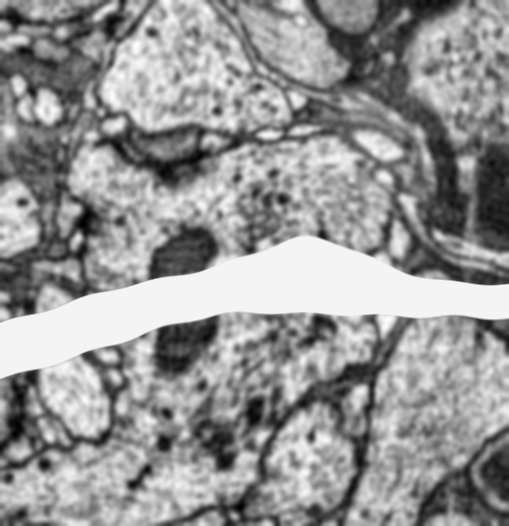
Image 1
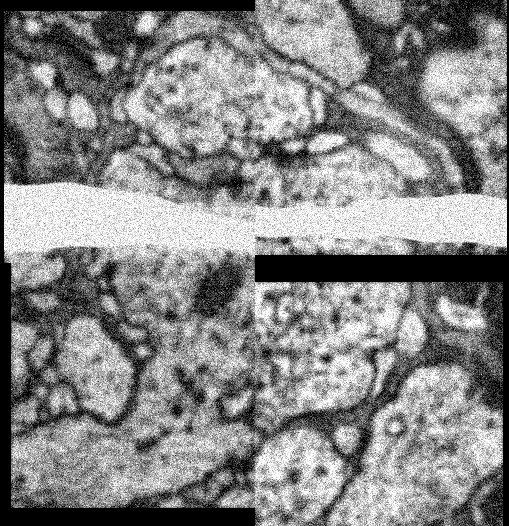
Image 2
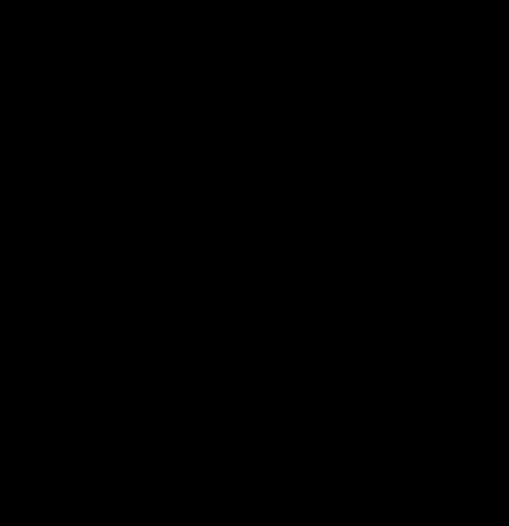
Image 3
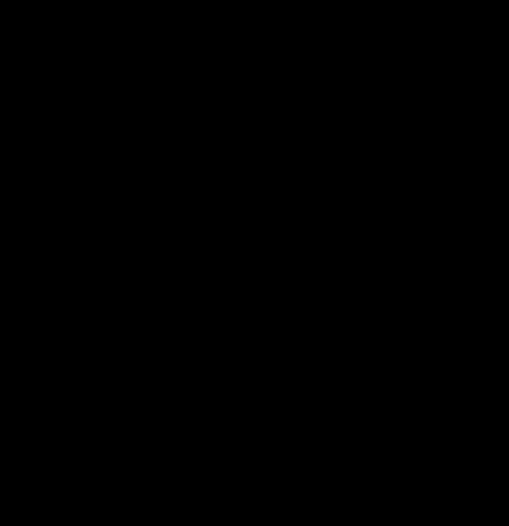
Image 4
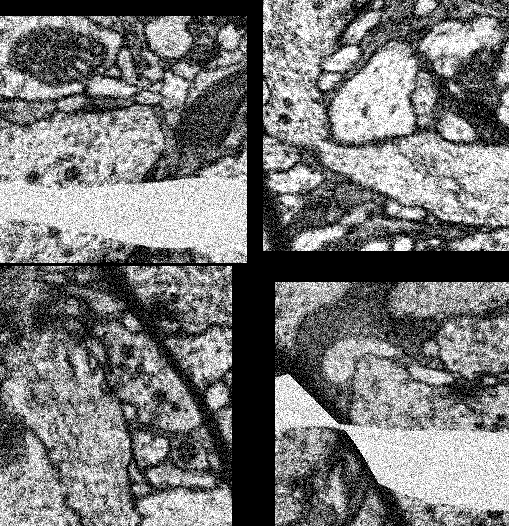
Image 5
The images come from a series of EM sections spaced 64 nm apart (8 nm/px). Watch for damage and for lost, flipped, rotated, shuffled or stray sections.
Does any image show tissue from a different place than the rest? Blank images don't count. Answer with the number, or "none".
none

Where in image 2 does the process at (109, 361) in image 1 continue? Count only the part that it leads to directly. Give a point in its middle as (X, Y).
(133, 335)

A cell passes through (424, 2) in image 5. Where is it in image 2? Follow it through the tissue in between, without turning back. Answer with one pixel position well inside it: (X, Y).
(46, 302)

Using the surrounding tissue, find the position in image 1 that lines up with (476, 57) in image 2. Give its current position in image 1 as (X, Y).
(454, 9)

